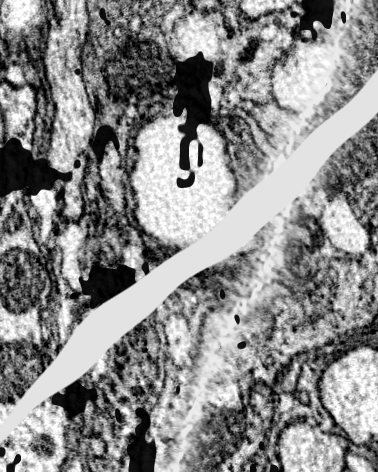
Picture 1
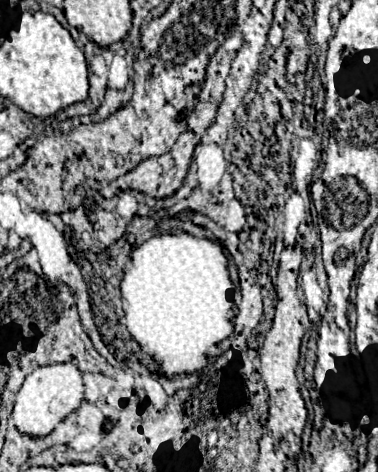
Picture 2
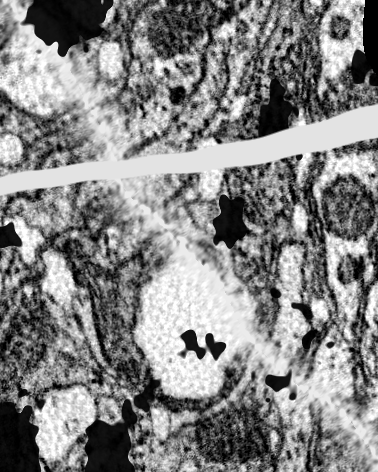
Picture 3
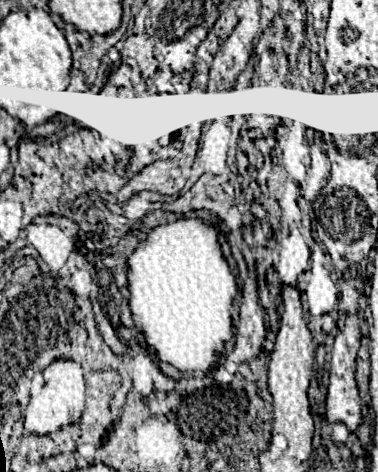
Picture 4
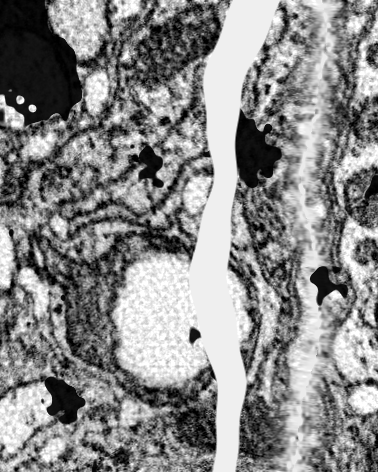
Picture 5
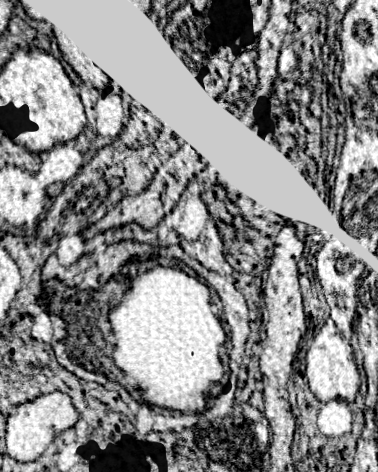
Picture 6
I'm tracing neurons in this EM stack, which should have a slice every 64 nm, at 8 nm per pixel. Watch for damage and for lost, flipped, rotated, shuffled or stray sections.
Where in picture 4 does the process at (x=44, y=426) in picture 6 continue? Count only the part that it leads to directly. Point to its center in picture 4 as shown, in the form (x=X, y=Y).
(x=62, y=403)

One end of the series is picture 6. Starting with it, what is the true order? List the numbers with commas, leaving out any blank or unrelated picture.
6, 5, 3, 2, 1, 4

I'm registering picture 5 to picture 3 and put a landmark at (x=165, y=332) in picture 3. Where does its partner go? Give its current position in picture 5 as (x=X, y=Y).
(x=143, y=317)

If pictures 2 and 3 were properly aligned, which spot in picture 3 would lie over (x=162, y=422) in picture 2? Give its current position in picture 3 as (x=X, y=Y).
(x=163, y=445)

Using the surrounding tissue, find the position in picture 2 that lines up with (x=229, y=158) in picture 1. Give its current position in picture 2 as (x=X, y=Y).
(x=125, y=313)

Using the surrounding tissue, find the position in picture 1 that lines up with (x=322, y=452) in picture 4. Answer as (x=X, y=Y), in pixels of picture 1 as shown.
(x=31, y=52)

